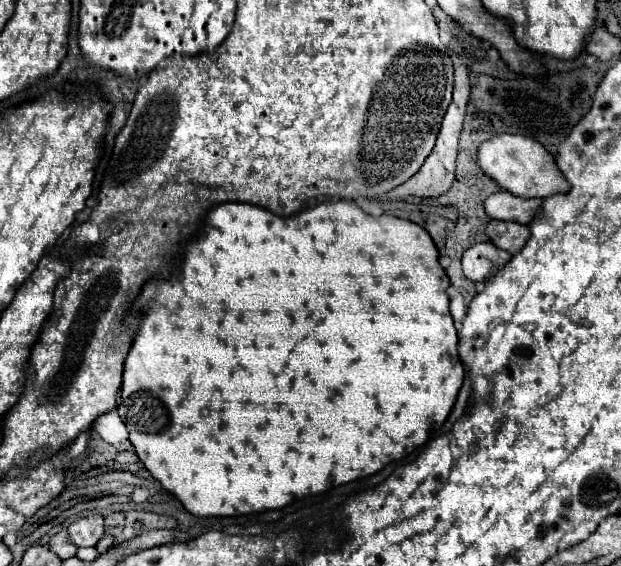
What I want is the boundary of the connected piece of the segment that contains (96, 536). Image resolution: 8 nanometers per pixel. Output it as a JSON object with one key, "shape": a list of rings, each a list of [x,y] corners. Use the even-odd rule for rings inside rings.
{"shape":[[[102,515],[80,517],[76,523],[68,527],[68,533],[78,547],[94,547],[104,535],[104,517]]]}

